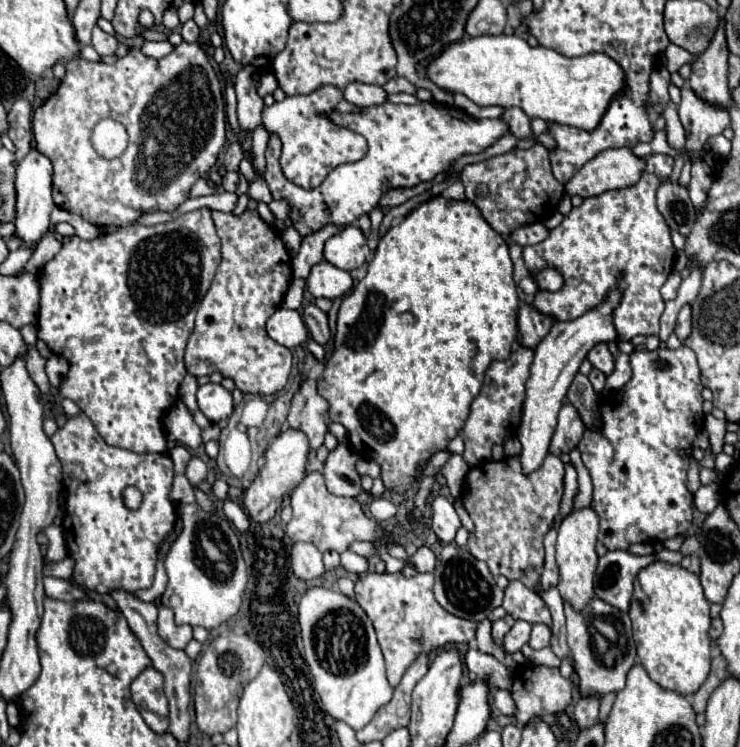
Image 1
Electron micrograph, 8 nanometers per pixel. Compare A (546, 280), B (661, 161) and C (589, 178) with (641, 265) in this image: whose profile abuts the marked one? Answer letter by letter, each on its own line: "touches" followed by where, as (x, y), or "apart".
A: touches (559, 272)
B: touches (654, 174)
C: touches (615, 189)

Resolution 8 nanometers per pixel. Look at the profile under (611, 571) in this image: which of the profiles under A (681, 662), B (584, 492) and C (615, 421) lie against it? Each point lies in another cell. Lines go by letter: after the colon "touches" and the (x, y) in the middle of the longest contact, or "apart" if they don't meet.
A: touches (635, 579)
B: apart
C: touches (618, 549)

